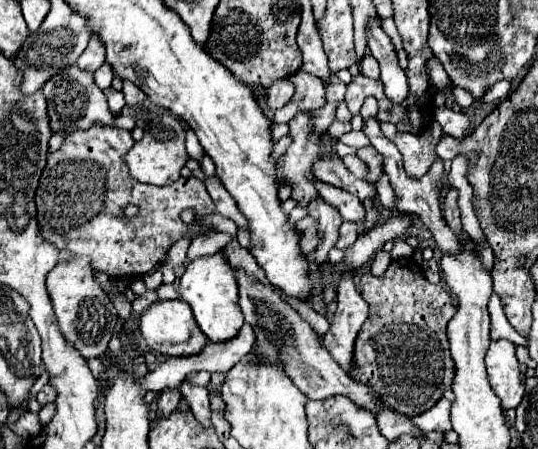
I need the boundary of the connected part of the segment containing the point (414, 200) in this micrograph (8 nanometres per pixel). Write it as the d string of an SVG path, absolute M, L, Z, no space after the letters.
M369 118L363 122L363 132L365 136L371 140L371 144L377 148L377 152L383 156L383 168L385 168L385 174L389 176L389 182L393 186L393 192L395 192L395 198L397 198L397 208L399 212L405 212L405 214L415 214L433 234L437 246L443 250L443 252L457 252L457 238L453 234L453 230L447 226L447 222L443 220L441 216L441 208L439 208L439 194L443 190L443 178L445 178L445 172L443 172L443 162L437 158L433 162L433 166L429 168L429 172L421 178L421 180L413 180L413 178L407 178L405 170L403 170L403 162L401 162L401 154L397 150L397 146L387 140L383 136L383 132L379 130L379 120L377 118Z

